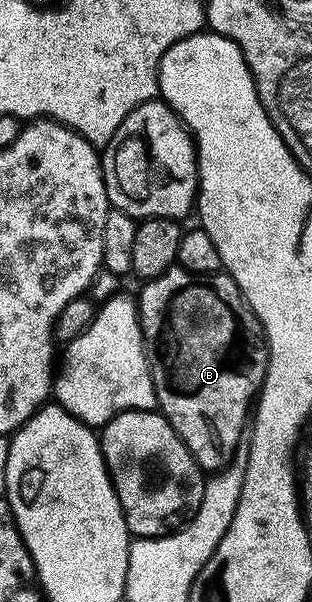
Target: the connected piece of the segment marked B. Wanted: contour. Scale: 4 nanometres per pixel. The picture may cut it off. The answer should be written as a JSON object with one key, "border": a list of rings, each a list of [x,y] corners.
{"border":[[[177,264],[162,272],[162,276],[147,279],[141,286],[144,287],[138,293],[140,327],[144,333],[144,351],[148,353],[159,413],[172,425],[174,432],[178,432],[201,471],[223,470],[236,452],[254,399],[264,384],[264,373],[268,370],[264,327],[244,301],[244,293],[236,281],[226,272],[191,274]]]}

